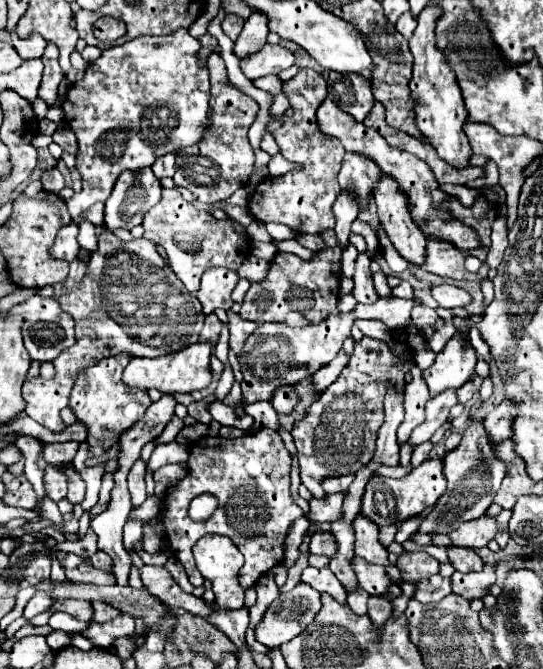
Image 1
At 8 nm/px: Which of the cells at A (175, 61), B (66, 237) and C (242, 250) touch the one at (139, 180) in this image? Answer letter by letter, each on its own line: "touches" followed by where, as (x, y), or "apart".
A: touches (120, 174)
B: apart
C: touches (152, 208)

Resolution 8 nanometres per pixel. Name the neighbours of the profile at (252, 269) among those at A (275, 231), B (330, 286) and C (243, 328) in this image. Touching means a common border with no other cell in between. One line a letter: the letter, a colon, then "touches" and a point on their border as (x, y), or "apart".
A: apart
B: touches (265, 277)
C: apart

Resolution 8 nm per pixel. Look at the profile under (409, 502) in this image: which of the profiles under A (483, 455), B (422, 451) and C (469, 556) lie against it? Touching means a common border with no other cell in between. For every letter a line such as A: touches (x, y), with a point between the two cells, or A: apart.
A: touches (445, 480)
B: touches (422, 462)
C: apart

